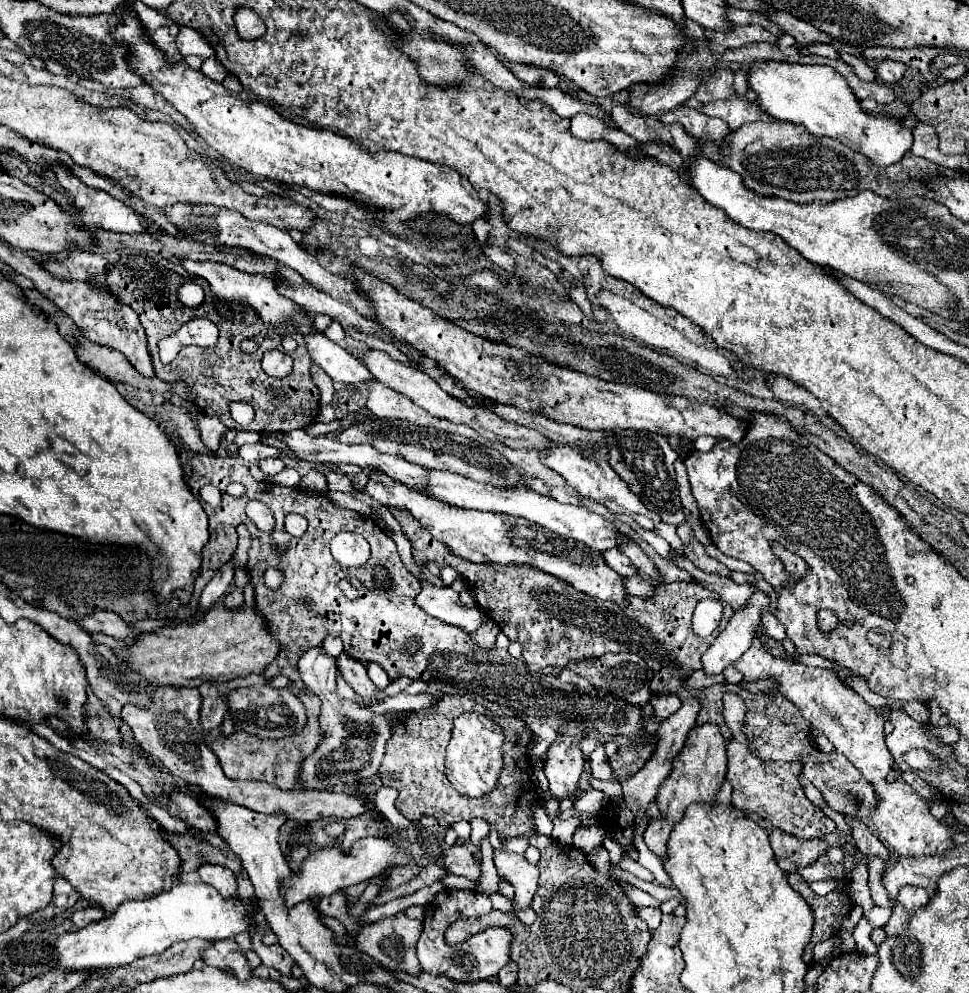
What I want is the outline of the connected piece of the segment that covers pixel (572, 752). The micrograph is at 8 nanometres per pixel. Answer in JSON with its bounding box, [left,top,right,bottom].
[545,721,585,801]

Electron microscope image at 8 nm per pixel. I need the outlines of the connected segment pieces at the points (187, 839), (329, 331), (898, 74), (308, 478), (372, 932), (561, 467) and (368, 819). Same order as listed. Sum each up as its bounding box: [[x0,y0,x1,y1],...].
[[165,831,243,875],[323,321,345,343],[877,61,905,83],[299,471,327,495],[347,913,423,975],[545,445,661,531],[335,783,387,851]]

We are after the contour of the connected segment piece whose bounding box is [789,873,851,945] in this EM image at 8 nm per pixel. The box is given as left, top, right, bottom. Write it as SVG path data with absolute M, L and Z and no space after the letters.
M797 873L789 875L789 885L805 897L805 901L811 905L811 909L815 913L815 927L813 927L811 945L821 943L821 941L837 935L845 917L851 911L851 899L841 891L833 891L833 893L821 897L817 893L813 893L809 883Z

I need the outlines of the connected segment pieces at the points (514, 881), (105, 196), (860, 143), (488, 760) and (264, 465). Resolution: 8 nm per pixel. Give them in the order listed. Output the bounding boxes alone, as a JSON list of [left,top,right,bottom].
[[495,851,539,911],[49,163,145,233],[747,61,911,167],[447,713,505,797],[259,457,284,476]]

